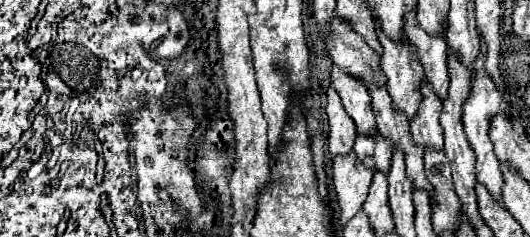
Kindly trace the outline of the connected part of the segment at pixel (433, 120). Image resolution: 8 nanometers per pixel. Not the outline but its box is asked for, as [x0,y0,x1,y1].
[410,83,444,151]

